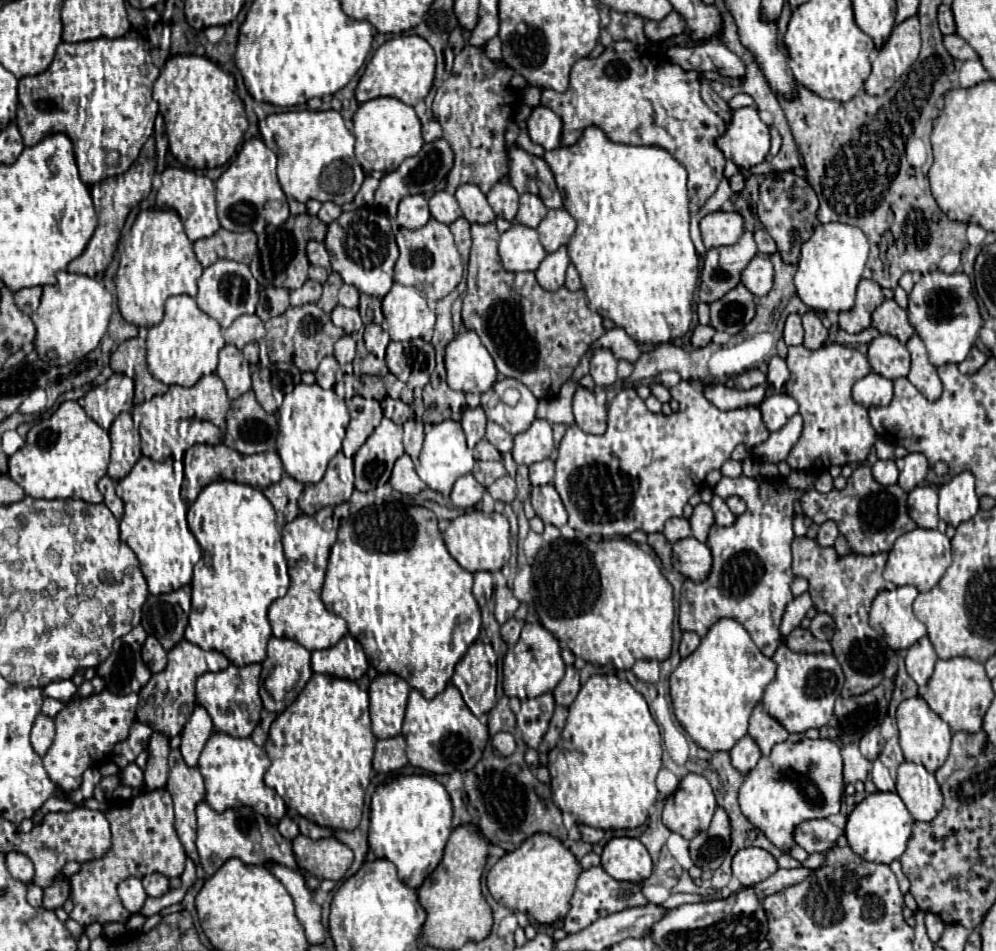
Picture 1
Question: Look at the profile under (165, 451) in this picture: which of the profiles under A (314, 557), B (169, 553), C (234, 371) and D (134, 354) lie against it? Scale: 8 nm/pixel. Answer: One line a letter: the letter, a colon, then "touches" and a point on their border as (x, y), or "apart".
A: apart
B: touches (161, 461)
C: touches (224, 385)
D: touches (151, 397)

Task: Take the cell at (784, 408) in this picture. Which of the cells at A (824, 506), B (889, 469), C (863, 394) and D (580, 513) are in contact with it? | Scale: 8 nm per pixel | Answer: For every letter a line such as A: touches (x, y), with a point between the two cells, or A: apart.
A: apart
B: apart
C: apart
D: touches (762, 420)

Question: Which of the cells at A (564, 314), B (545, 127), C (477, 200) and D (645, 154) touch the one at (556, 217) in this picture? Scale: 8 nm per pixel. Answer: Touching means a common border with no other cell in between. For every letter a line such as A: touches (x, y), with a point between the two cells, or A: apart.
A: apart
B: apart
C: apart
D: touches (575, 223)

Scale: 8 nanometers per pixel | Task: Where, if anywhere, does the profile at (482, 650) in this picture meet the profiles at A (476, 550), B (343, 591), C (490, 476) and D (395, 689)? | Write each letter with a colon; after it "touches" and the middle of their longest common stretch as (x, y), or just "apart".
A: apart
B: touches (460, 659)
C: apart
D: apart

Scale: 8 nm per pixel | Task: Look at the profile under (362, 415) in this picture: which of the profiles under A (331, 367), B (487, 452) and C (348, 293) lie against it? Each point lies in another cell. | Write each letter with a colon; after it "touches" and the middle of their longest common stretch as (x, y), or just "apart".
A: apart
B: apart
C: apart

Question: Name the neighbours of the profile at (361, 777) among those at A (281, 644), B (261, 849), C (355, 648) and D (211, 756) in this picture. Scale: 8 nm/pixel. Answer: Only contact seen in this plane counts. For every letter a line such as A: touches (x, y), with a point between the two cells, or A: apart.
A: touches (296, 696)
B: apart
C: touches (336, 676)
D: touches (271, 787)

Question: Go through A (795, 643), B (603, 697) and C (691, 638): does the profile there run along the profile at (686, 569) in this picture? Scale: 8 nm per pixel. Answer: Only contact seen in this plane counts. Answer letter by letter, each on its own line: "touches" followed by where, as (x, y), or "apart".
A: apart
B: apart
C: apart

